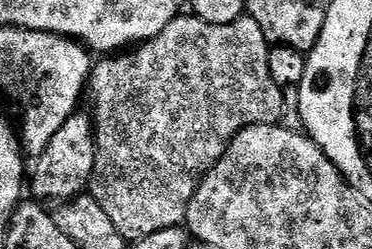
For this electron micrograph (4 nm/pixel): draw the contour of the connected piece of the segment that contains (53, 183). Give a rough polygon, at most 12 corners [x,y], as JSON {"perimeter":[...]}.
{"perimeter":[[83,112],[37,155],[29,190],[62,204],[88,189],[95,128]]}

